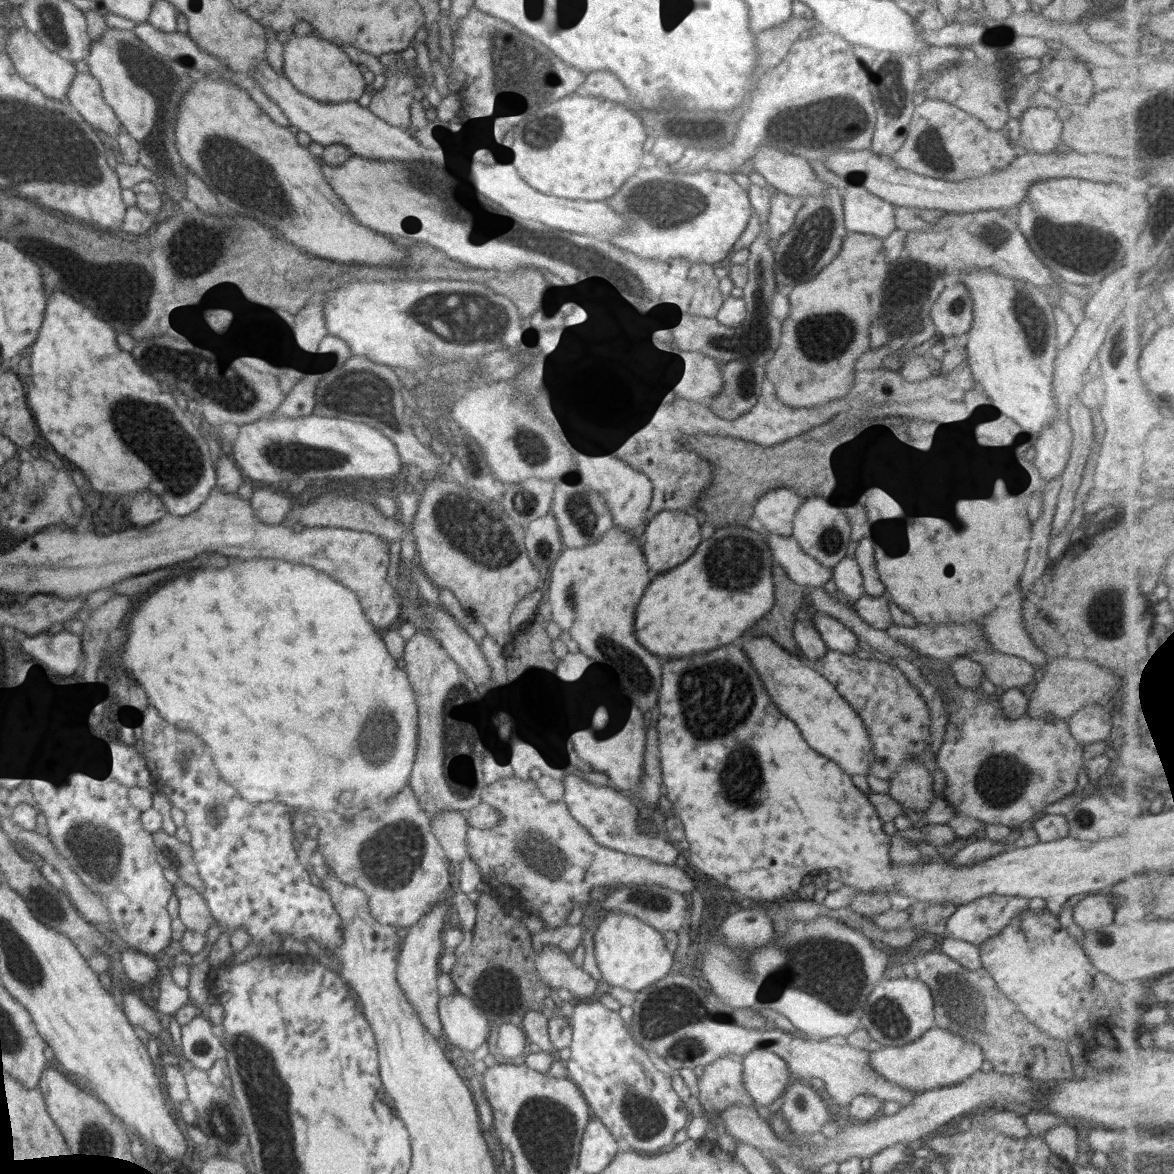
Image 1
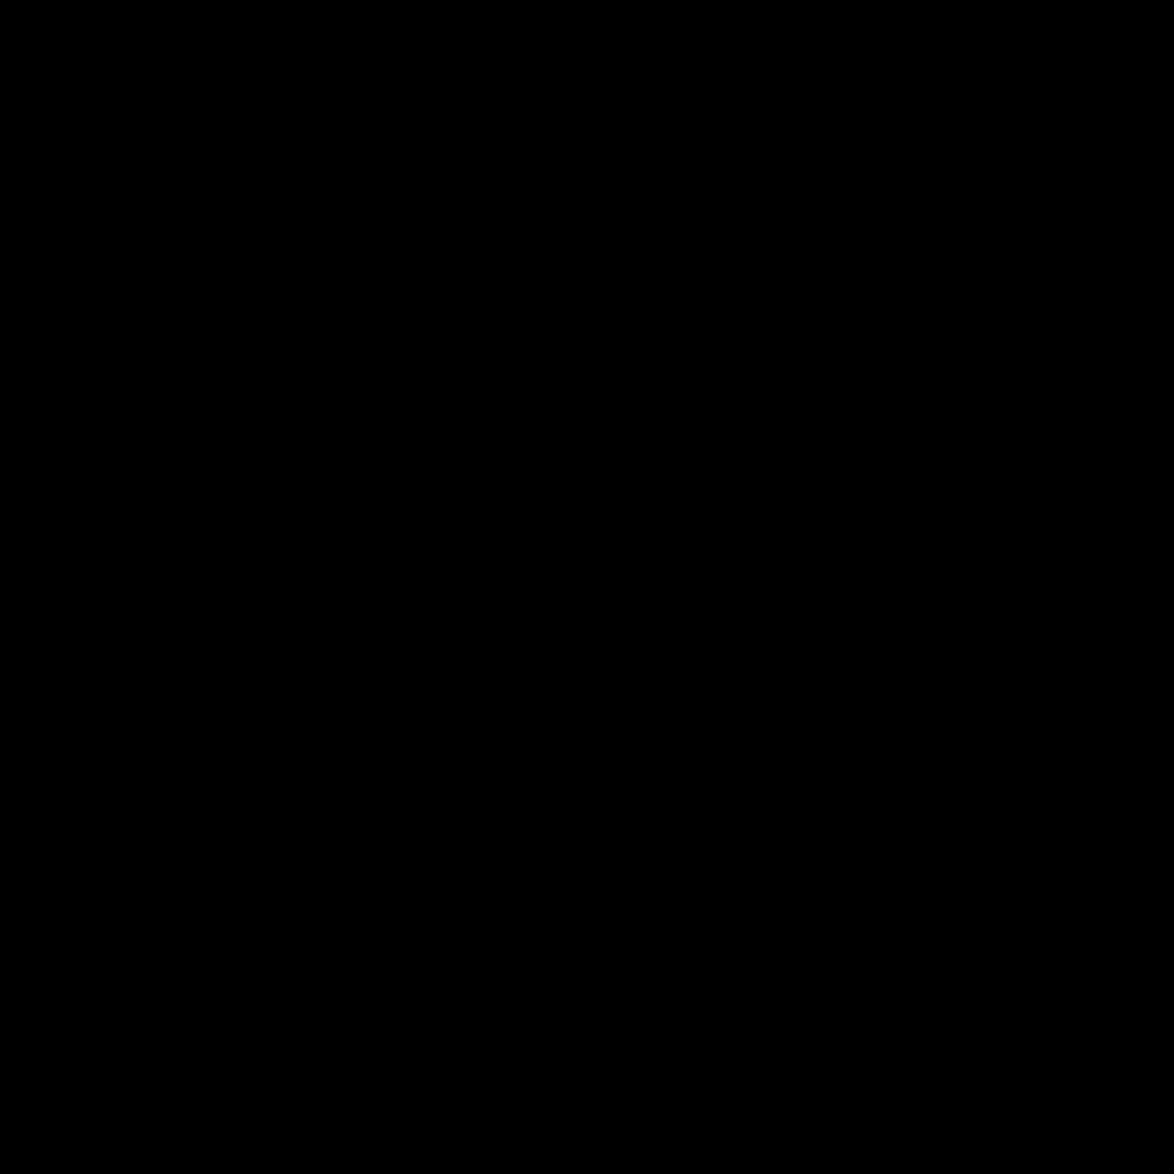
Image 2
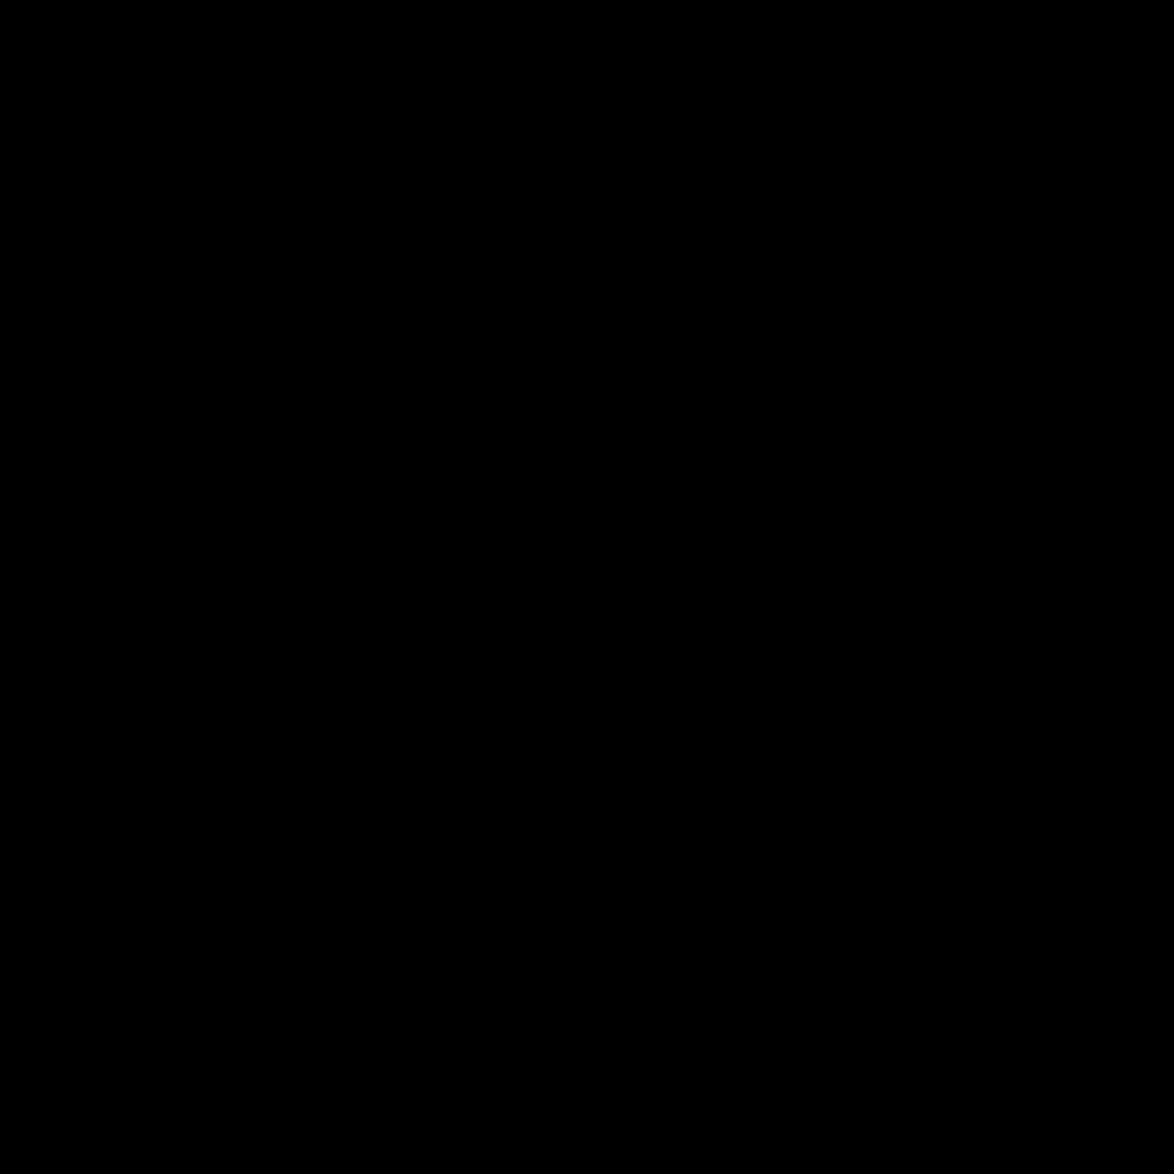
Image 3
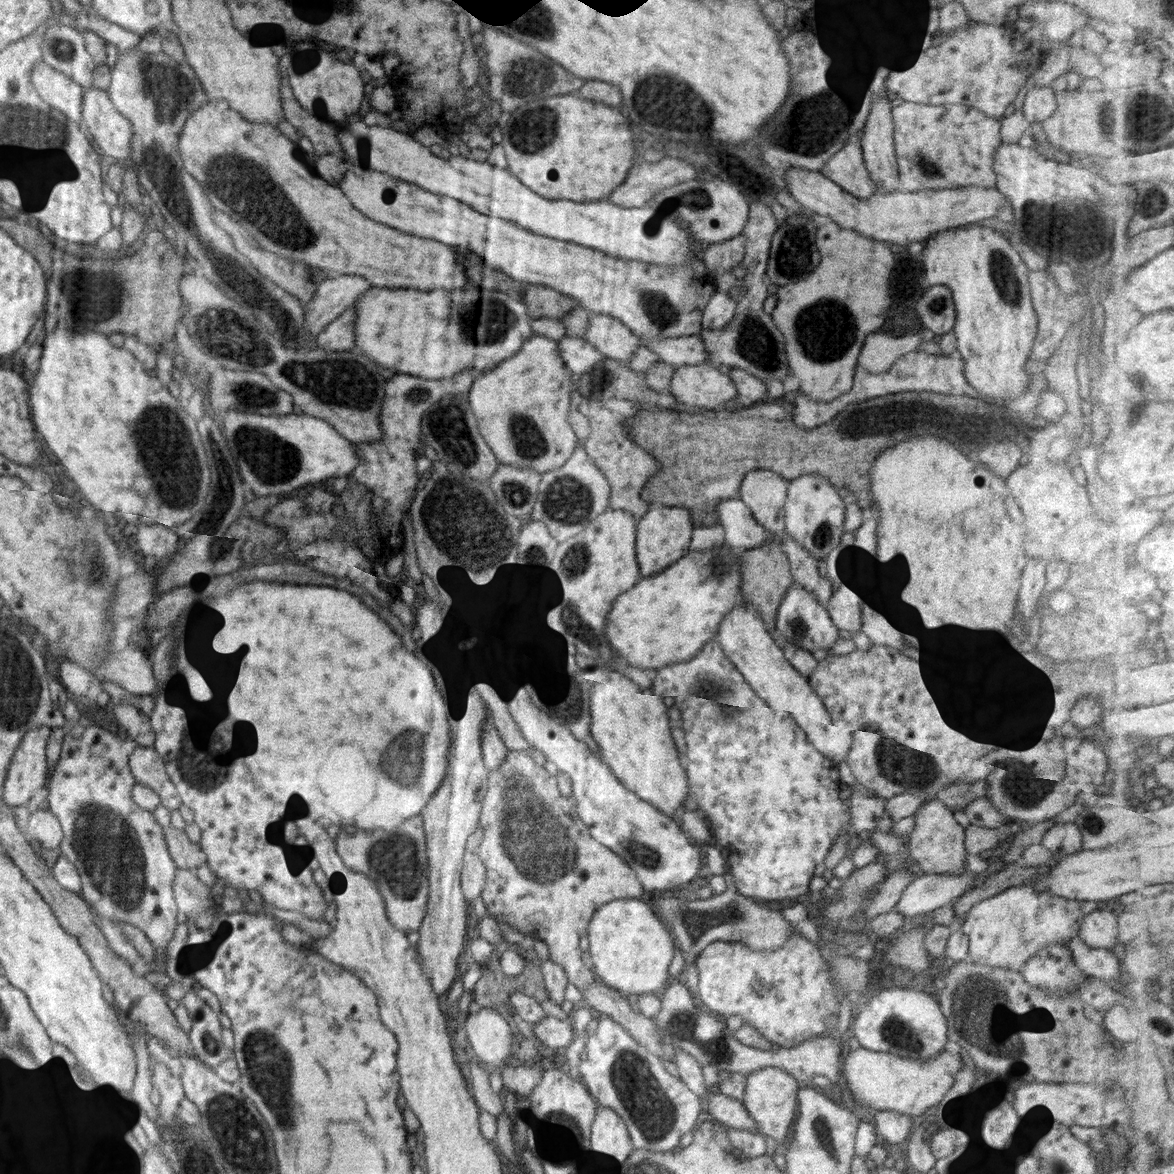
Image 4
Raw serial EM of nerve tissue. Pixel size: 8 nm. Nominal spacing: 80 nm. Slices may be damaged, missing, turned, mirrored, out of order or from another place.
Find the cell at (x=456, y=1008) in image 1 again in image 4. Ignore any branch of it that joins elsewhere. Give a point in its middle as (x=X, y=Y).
(x=491, y=1034)

